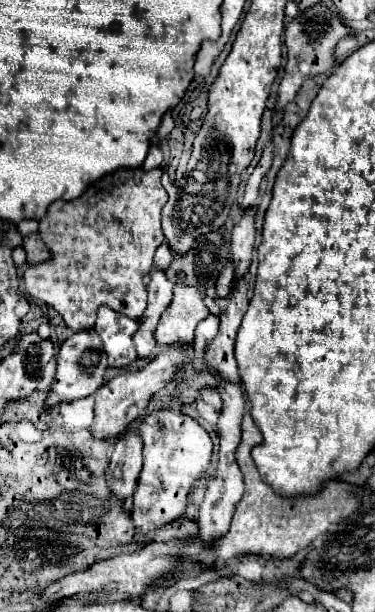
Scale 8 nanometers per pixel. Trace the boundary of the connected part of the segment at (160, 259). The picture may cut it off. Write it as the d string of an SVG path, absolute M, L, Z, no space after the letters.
M164 243L164 245L160 245L160 247L158 247L158 251L156 251L154 265L156 265L158 269L168 269L170 261L172 261L172 251L170 251L170 247Z

